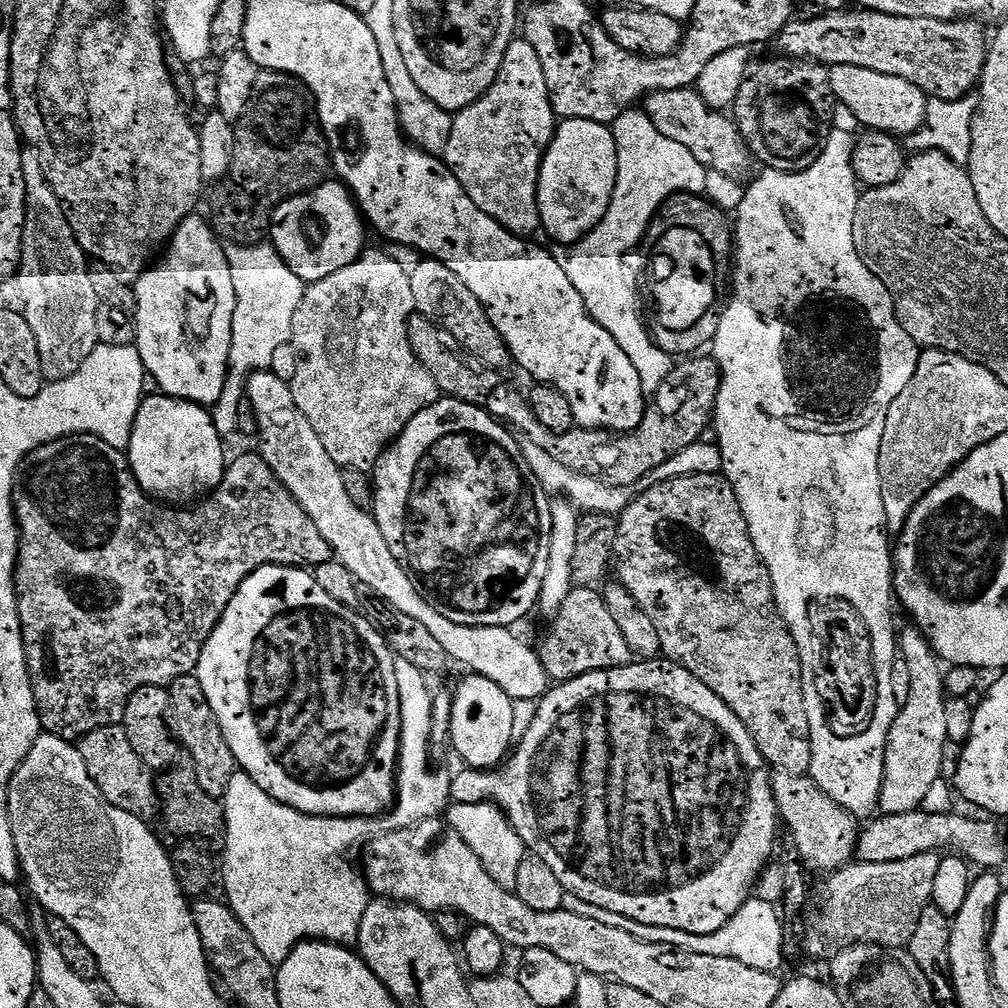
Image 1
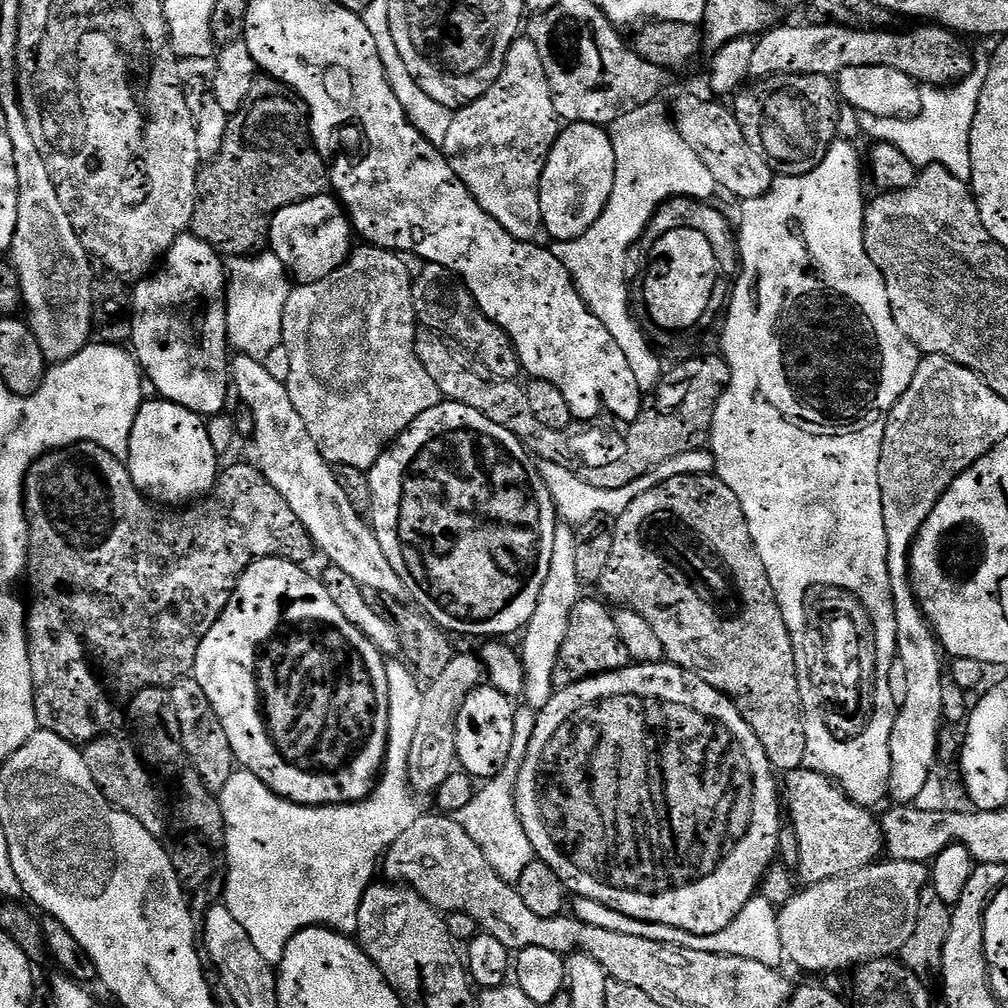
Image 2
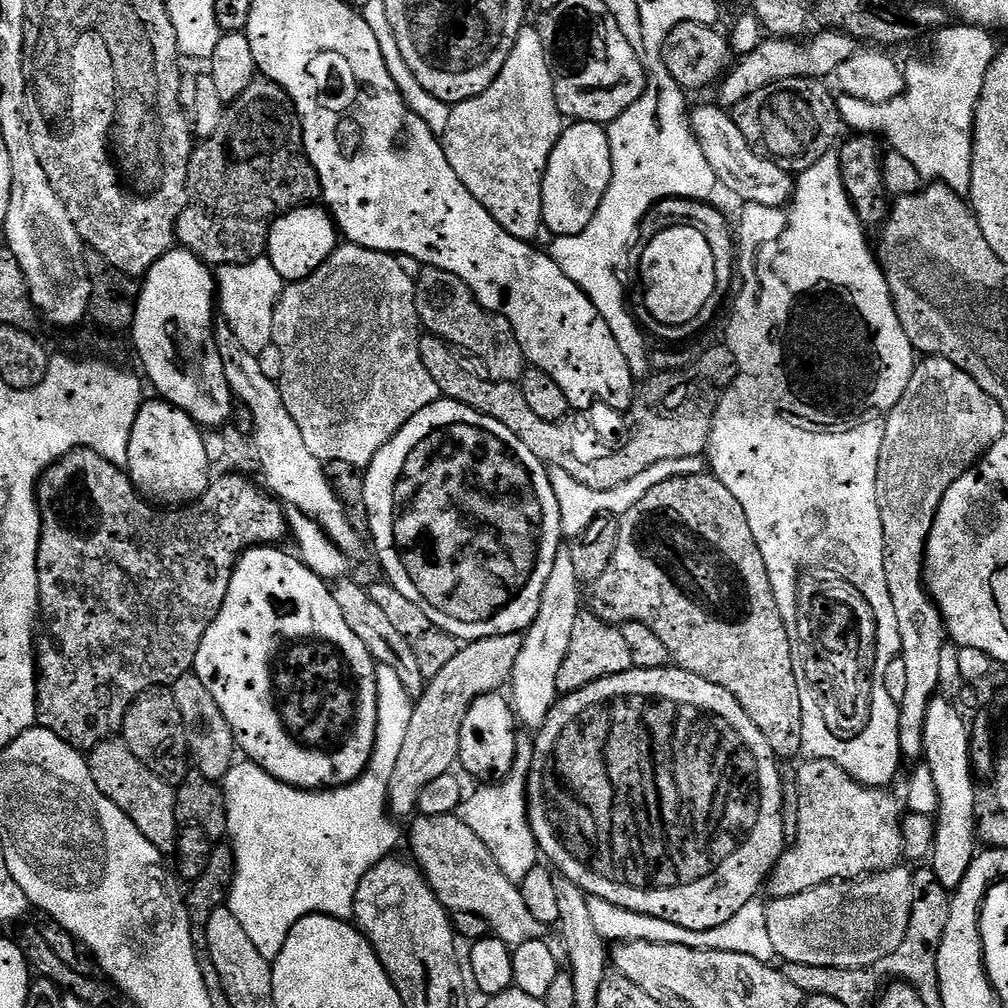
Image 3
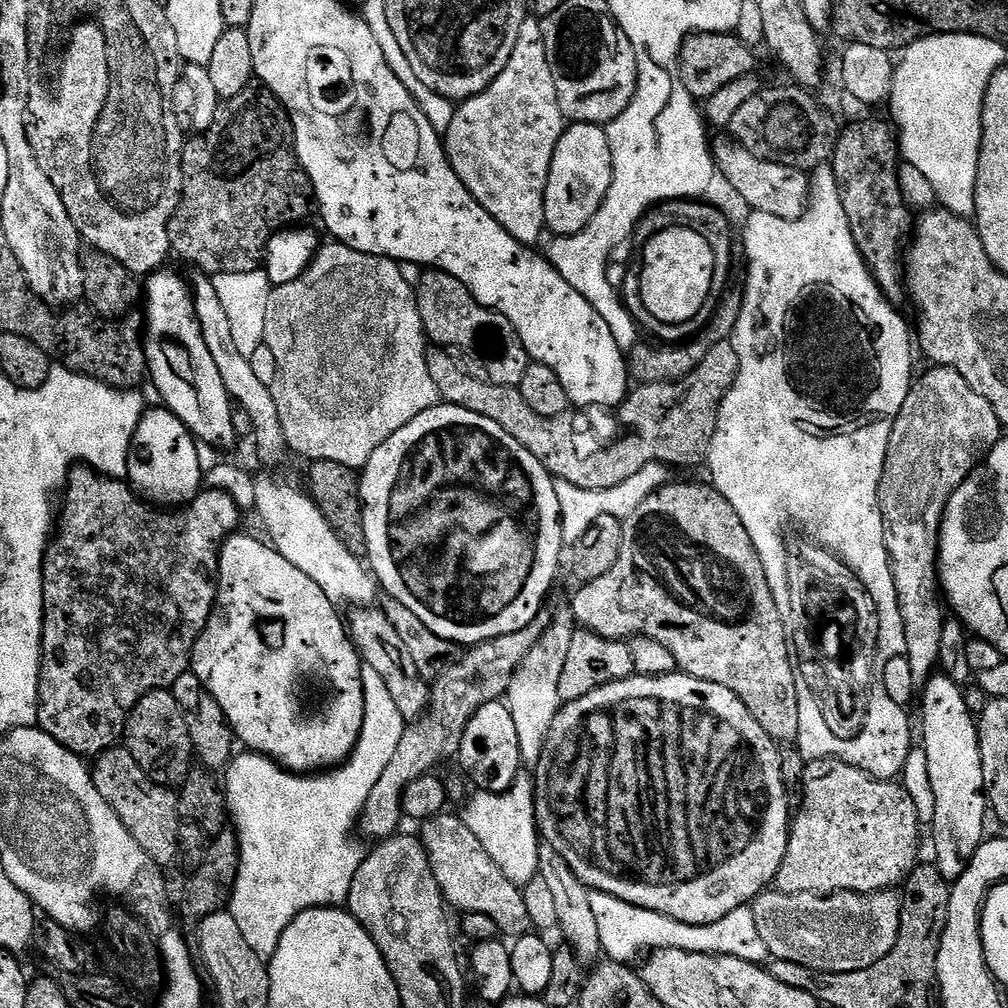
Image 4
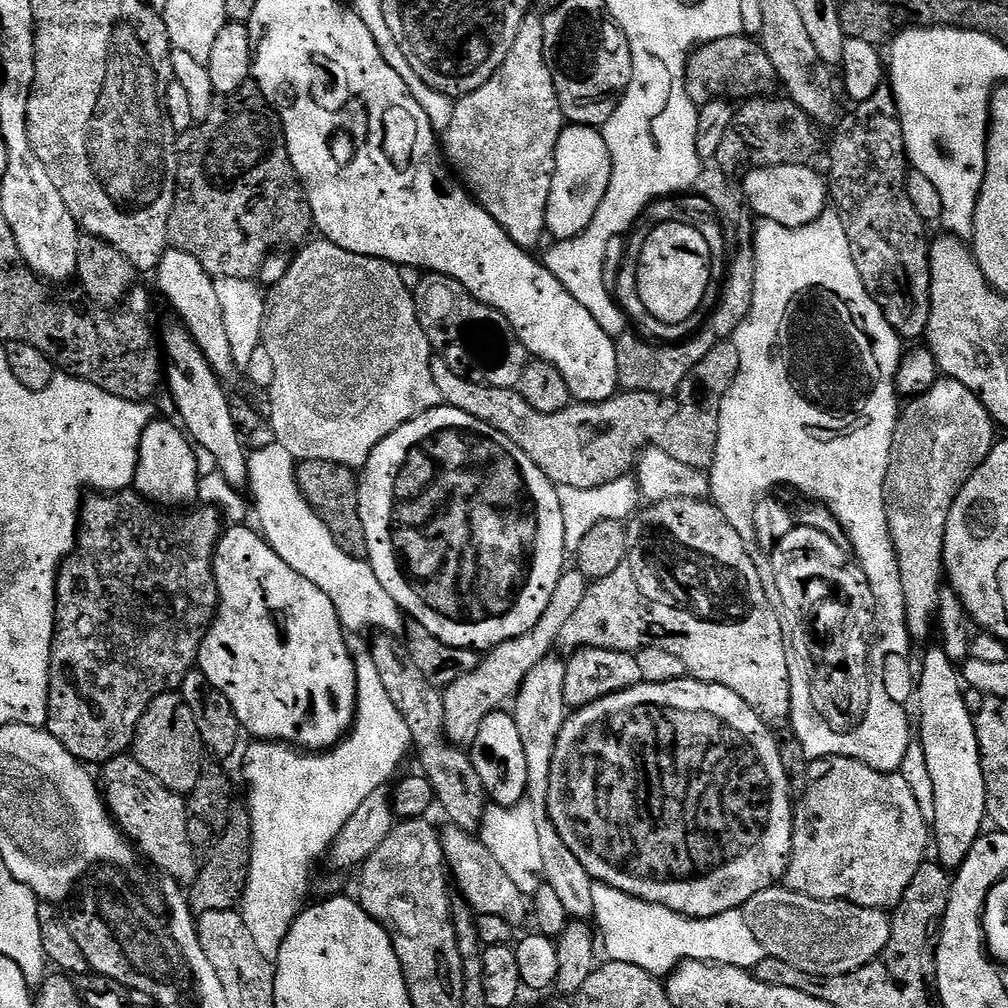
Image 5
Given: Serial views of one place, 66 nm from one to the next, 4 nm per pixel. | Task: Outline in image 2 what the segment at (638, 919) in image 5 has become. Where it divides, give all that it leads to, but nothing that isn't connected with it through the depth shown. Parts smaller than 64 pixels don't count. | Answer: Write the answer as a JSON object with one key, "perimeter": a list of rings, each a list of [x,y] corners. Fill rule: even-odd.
{"perimeter":[[[575,897],[571,901],[570,910],[578,920],[587,923],[590,918],[590,923],[594,926],[598,926],[602,930],[614,930],[618,934],[650,938],[654,942],[677,944],[690,950],[702,950],[703,952],[746,958],[754,962],[762,962],[762,966],[770,966],[775,969],[779,969],[781,967],[780,963],[785,963],[786,960],[782,950],[782,938],[778,934],[777,905],[766,902],[762,898],[753,898],[750,902],[746,902],[746,906],[742,906],[738,918],[734,918],[734,922],[730,922],[730,926],[726,926],[726,930],[718,930],[718,934],[710,934],[709,936],[690,934],[681,928],[671,928],[661,924],[642,922],[629,916],[620,916],[618,910],[604,908],[602,902],[594,902],[593,899]],[[588,908],[592,910],[592,916],[588,916]]]}

